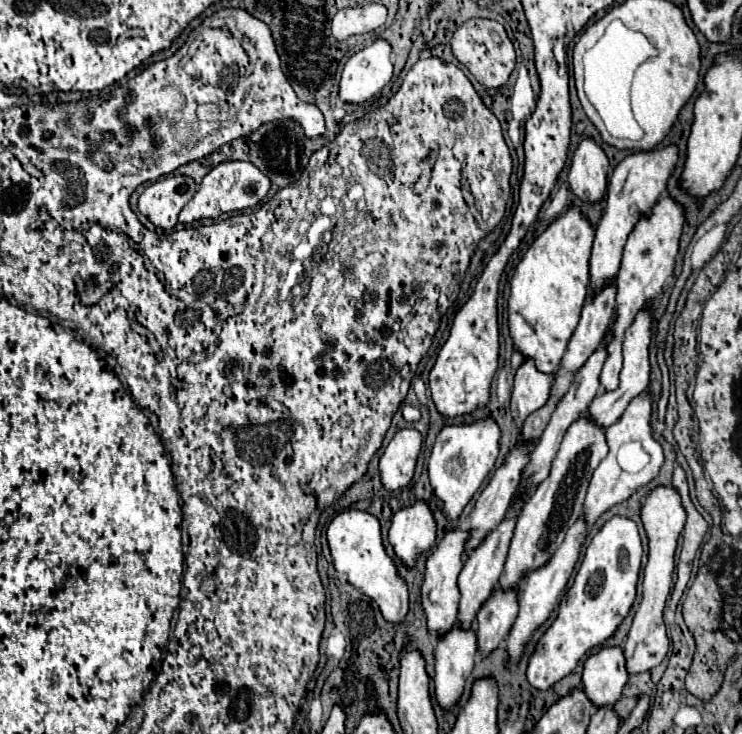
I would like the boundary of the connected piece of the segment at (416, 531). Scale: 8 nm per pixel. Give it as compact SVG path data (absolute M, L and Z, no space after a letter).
M417 499L393 515L389 541L395 553L413 565L415 557L435 543L435 517L429 501Z

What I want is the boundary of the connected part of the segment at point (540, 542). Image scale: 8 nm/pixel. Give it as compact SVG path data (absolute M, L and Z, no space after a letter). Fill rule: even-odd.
M583 413L567 429L565 439L553 459L549 477L537 485L537 489L531 493L529 501L521 509L521 515L511 539L507 563L499 579L499 585L503 589L515 589L521 577L537 569L539 565L543 565L551 557L551 553L563 543L567 529L575 523L575 519L583 511L583 501L585 501L587 485L591 481L591 473L595 471L595 465L599 465L599 461L605 455L607 455L605 429L597 421L591 421L589 413Z

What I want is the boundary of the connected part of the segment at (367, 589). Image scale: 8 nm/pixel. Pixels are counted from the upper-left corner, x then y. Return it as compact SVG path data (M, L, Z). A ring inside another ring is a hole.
M347 509L333 517L327 527L327 541L337 573L343 573L347 581L361 593L371 597L387 623L401 625L409 613L409 591L405 579L399 575L395 561L387 555L381 537L381 523L369 511Z

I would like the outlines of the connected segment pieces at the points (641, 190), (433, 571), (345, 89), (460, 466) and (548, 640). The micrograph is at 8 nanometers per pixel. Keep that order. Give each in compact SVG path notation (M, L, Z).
M667 145L663 149L653 151L637 151L627 155L619 165L615 167L609 185L607 185L607 197L605 197L605 209L597 223L597 233L593 241L593 253L591 253L591 289L599 289L609 277L615 277L621 265L621 253L627 243L627 237L631 229L635 227L639 213L649 213L651 205L665 193L667 181L677 165L679 151L675 145Z
M451 529L445 533L441 543L435 547L433 555L427 557L425 563L425 577L423 577L423 587L421 587L421 597L423 597L423 609L427 617L427 627L429 633L441 635L457 619L457 609L459 609L459 587L457 587L457 575L459 569L463 569L463 553L465 553L465 543L469 539L469 531L465 529Z
M377 39L369 47L351 55L345 63L339 83L339 97L345 103L365 103L379 93L391 77L391 45L385 39Z
M491 417L477 419L465 425L447 425L439 431L429 457L429 479L435 495L445 503L445 513L449 519L461 515L463 507L477 493L483 479L493 469L499 455L499 437L501 429Z
M611 517L591 539L583 563L575 575L573 587L567 589L565 601L559 603L559 615L541 635L527 663L527 679L535 689L549 689L561 677L569 675L575 665L593 647L609 639L635 601L635 587L641 569L641 537L635 521L629 517Z

